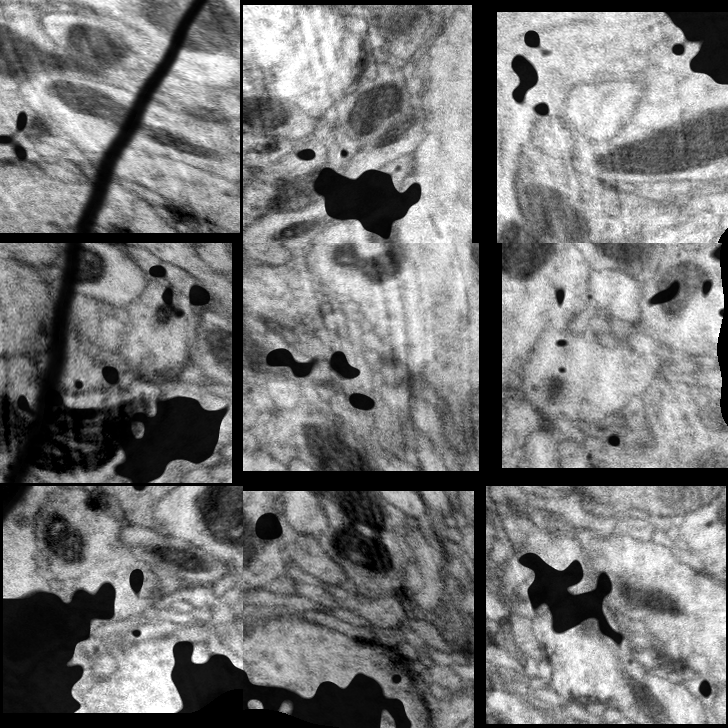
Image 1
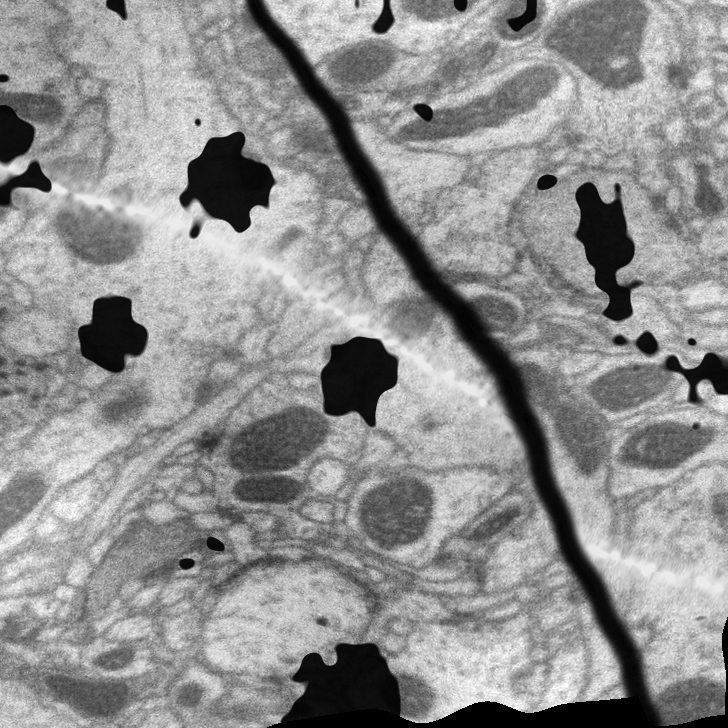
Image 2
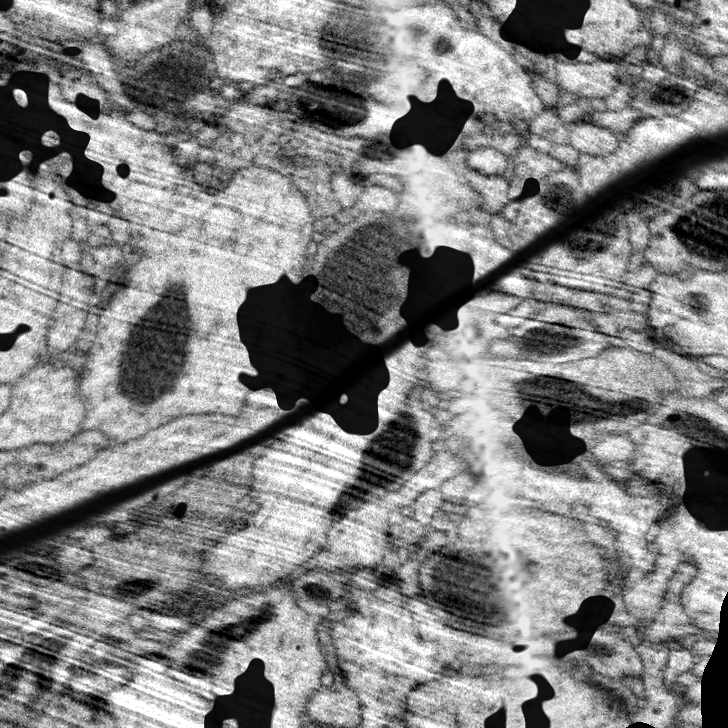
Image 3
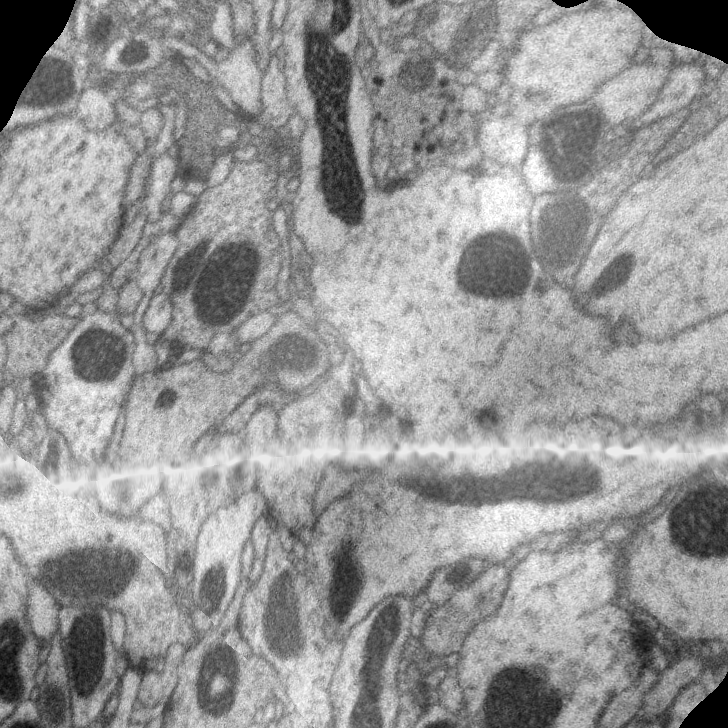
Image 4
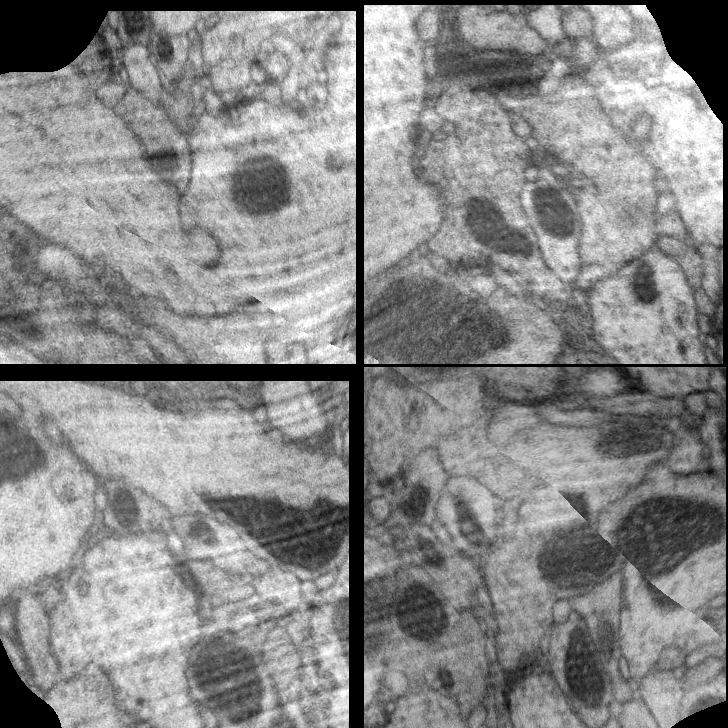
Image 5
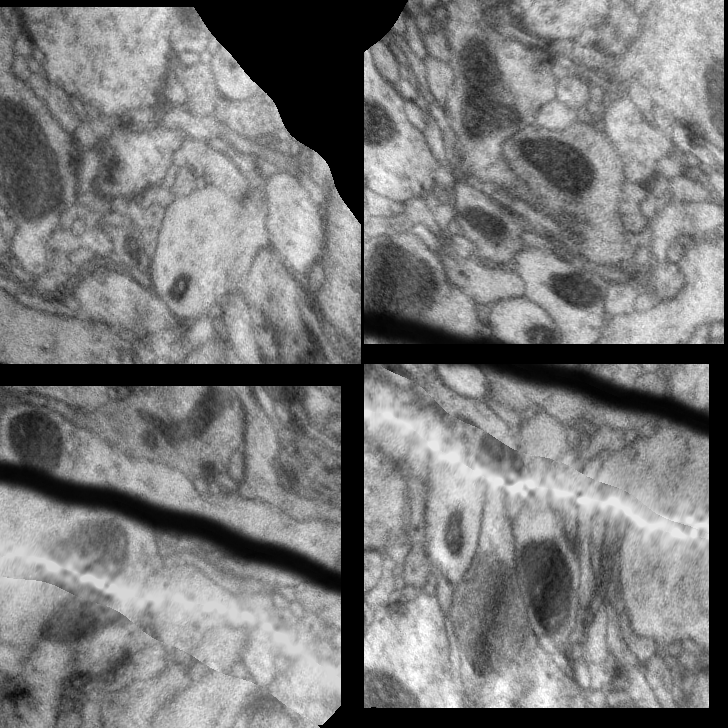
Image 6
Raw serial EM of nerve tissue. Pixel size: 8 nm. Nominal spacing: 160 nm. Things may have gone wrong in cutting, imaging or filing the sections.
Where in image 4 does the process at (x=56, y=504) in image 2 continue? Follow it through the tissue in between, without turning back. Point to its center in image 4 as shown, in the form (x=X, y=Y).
(x=279, y=109)

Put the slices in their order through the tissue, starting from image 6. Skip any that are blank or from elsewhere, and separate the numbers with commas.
6, 3, 5, 4, 2, 1

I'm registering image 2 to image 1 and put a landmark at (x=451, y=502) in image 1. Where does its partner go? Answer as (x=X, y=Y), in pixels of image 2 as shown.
(x=156, y=425)

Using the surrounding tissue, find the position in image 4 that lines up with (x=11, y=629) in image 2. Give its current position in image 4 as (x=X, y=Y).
(x=221, y=11)

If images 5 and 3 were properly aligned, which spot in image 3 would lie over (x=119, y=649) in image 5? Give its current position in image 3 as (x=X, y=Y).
(x=413, y=666)

